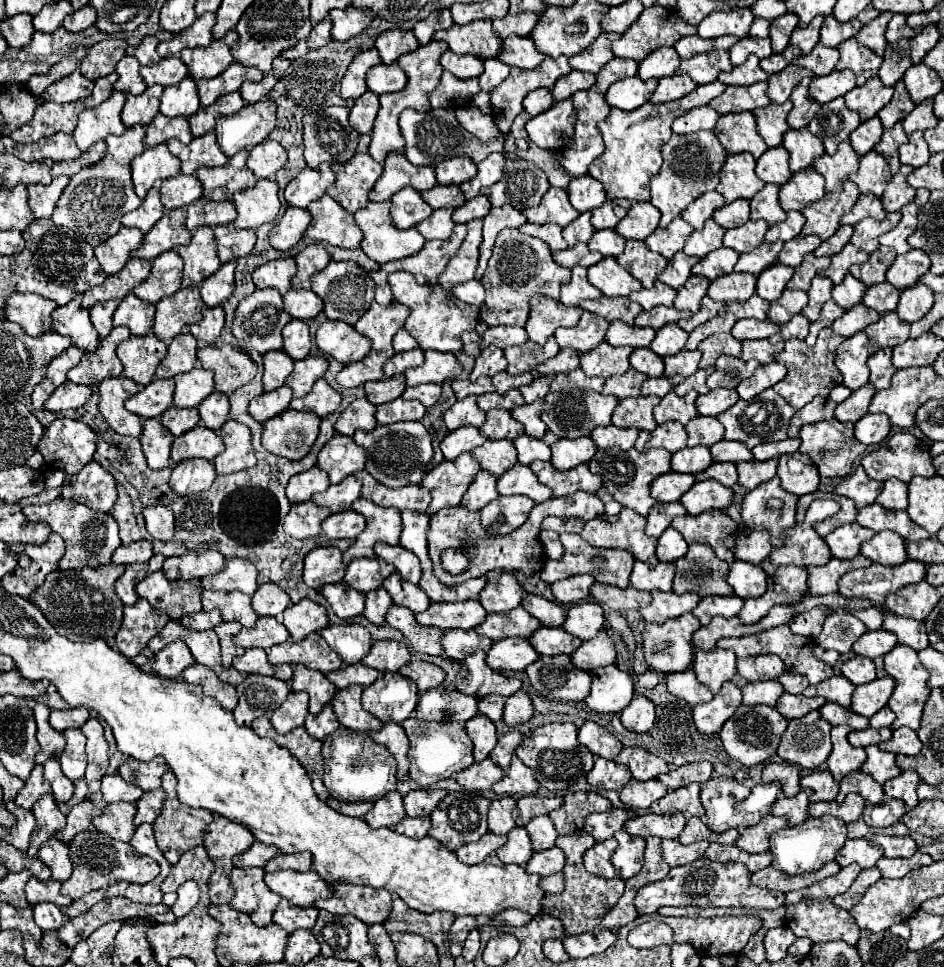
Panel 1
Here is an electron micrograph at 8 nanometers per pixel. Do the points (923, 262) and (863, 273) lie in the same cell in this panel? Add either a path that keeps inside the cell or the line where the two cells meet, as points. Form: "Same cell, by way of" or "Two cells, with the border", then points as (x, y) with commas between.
Two cells, with the border (887, 281), (886, 272), (888, 272), (890, 266), (892, 266), (892, 264), (894, 263), (894, 260), (896, 259), (897, 255)

